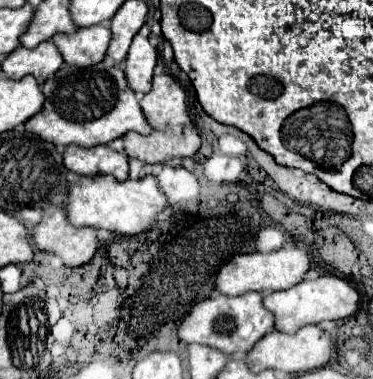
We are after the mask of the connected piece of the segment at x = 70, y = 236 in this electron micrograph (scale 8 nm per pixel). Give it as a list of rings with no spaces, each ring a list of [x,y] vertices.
[[[44,207],[42,221],[34,227],[32,239],[38,251],[58,255],[66,267],[80,267],[88,263],[96,249],[96,229],[72,227],[64,215],[64,207]]]

